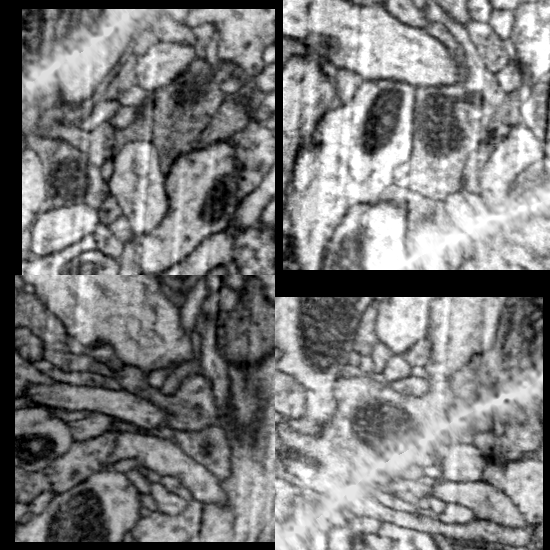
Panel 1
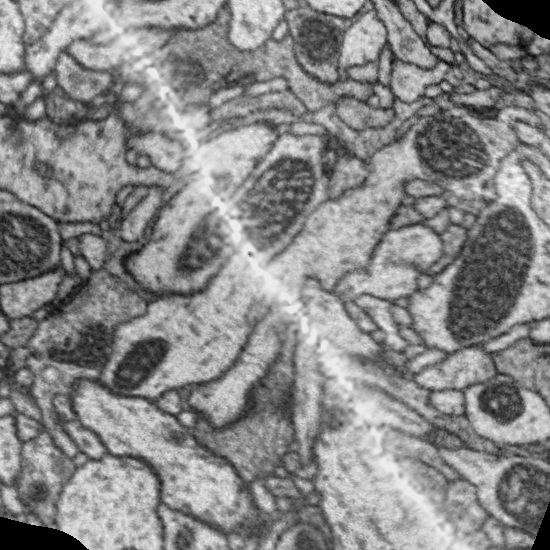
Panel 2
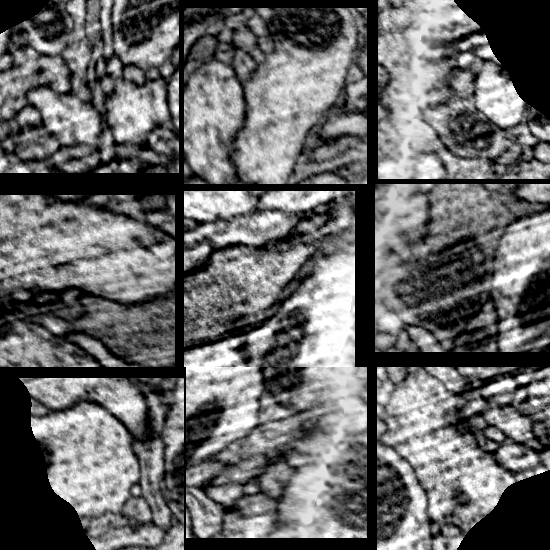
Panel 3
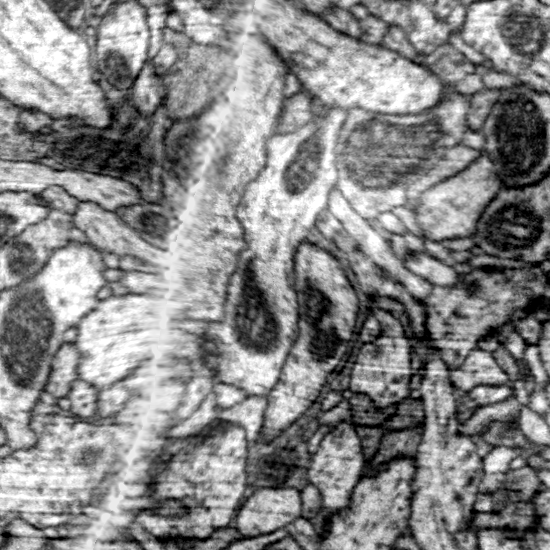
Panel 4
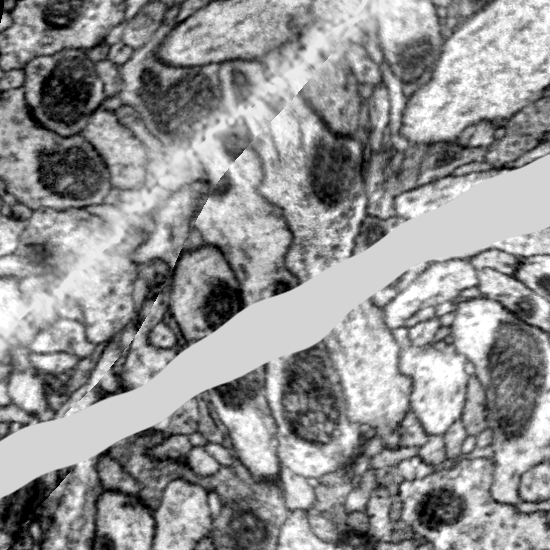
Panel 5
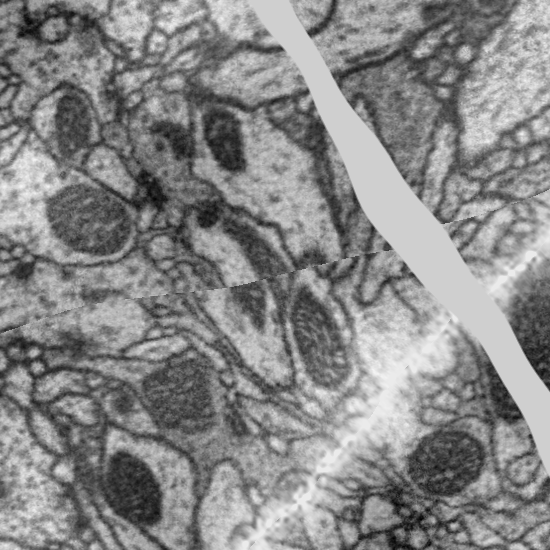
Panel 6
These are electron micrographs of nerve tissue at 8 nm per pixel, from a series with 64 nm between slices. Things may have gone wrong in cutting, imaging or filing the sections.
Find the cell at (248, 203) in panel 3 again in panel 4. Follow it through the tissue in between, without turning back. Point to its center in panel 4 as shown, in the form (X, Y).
(106, 230)

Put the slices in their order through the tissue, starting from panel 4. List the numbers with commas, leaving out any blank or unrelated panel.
4, 5, 1, 2, 6, 3

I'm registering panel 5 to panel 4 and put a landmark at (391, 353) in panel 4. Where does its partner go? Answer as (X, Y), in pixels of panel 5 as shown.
(143, 357)

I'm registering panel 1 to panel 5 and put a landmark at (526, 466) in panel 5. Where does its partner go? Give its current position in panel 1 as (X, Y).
(301, 378)

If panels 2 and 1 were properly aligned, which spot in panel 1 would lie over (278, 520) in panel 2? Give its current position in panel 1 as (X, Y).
(212, 275)

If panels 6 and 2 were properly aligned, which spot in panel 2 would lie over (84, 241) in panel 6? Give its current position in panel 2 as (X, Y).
(13, 224)

